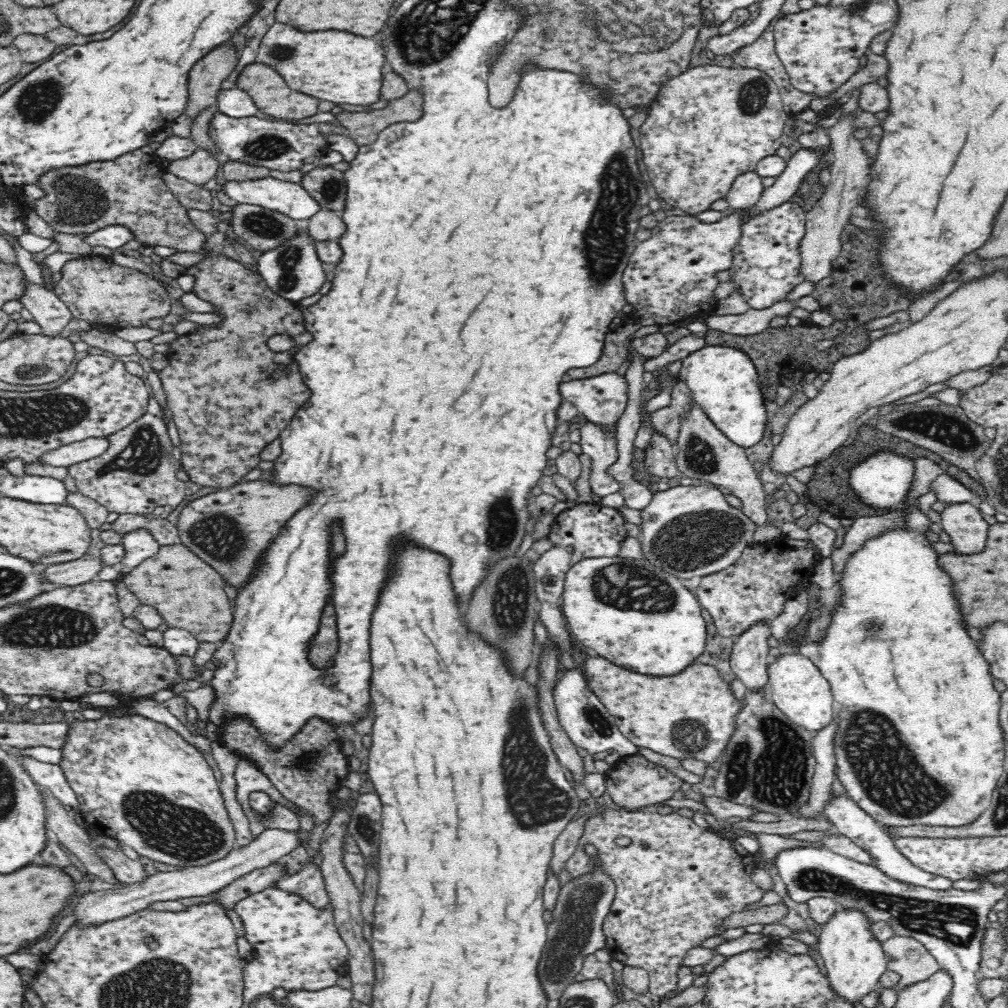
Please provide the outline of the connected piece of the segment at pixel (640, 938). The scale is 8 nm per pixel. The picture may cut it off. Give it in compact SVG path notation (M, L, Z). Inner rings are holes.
M607 807L604 814L601 811L594 812L590 817L576 852L572 854L572 858L566 860L565 869L571 878L580 878L597 864L599 870L609 874L618 884L610 912L603 922L606 948L612 959L648 971L649 991L664 997L678 986L678 969L682 966L687 950L701 947L704 940L722 934L725 930L720 929L720 924L730 914L744 911L748 904L754 904L764 896L765 892L752 881L752 870L756 867L752 854L746 849L740 849L732 838L702 829L693 819L675 811L661 814L647 810L614 810ZM618 836L628 836L631 843L624 847L616 845L614 840ZM586 845L595 846L595 857L586 853Z

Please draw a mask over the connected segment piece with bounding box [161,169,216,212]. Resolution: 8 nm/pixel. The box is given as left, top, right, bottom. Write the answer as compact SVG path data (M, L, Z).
M167 169L164 170L161 177L166 186L173 192L175 198L187 210L192 208L206 212L215 210L216 201L210 195L210 191L200 188L200 185L178 178Z

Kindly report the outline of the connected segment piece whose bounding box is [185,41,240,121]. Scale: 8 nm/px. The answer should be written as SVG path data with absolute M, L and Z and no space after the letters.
M229 41L196 62L188 80L189 102L185 109L188 118L194 121L204 110L217 104L218 94L226 78L235 70L239 54Z

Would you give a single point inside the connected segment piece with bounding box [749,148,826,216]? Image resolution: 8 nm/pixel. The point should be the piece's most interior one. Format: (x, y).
(801, 163)

